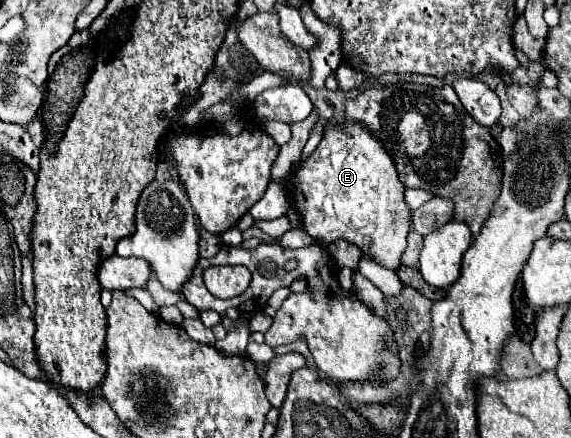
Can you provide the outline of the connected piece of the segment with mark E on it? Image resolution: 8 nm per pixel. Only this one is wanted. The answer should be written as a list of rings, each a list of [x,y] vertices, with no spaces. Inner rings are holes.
[[[345,122],[337,126],[327,124],[319,146],[311,152],[309,158],[299,162],[299,170],[293,170],[283,186],[289,204],[295,208],[305,224],[305,232],[319,244],[347,240],[359,246],[363,256],[375,260],[377,264],[383,264],[383,268],[389,268],[391,272],[399,270],[401,256],[407,248],[407,234],[411,232],[411,210],[403,200],[405,186],[399,180],[391,154],[383,148],[383,144],[367,126],[359,122]]]

